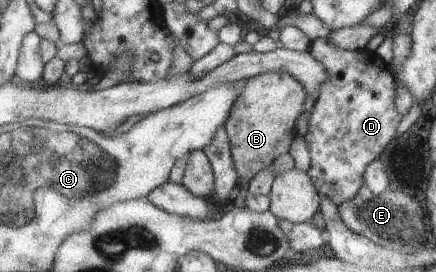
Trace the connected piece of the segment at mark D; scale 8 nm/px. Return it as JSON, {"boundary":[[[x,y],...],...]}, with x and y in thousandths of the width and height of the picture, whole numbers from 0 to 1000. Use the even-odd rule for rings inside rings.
{"boundary":[[[748,136],[713,147],[706,188],[748,257],[752,287],[729,324],[729,353],[706,434],[702,493],[695,500],[711,570],[711,614],[702,625],[702,647],[711,654],[716,684],[736,728],[752,728],[757,743],[766,743],[766,757],[780,757],[784,743],[812,728],[821,691],[835,680],[830,640],[839,607],[872,577],[881,537],[904,515],[908,471],[924,423],[906,393],[911,346],[904,338],[908,309],[901,272],[858,188],[773,180]]]}

